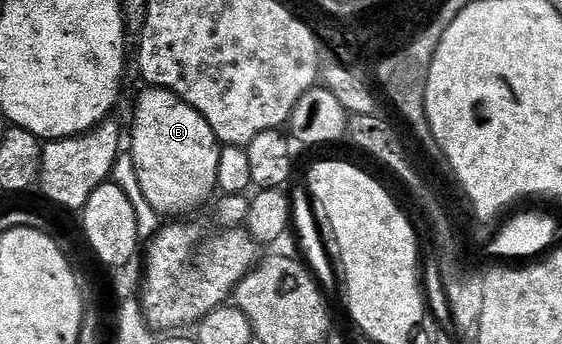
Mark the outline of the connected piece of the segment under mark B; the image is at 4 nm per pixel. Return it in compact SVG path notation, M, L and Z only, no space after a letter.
M153 86L144 90L134 106L128 153L145 201L159 216L176 218L196 211L217 191L222 145L207 119L174 92Z

